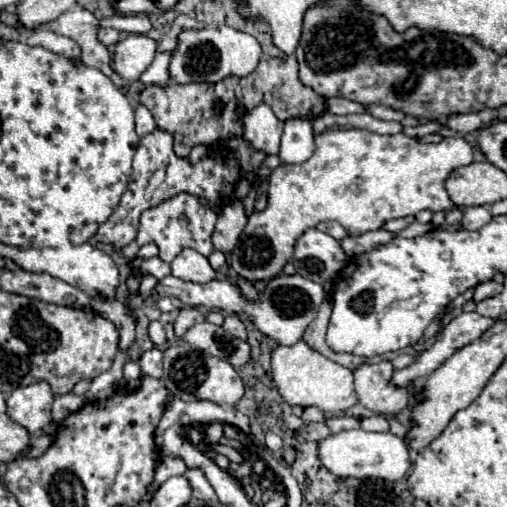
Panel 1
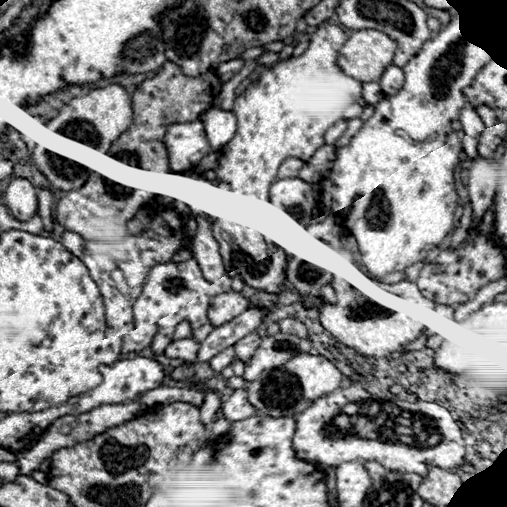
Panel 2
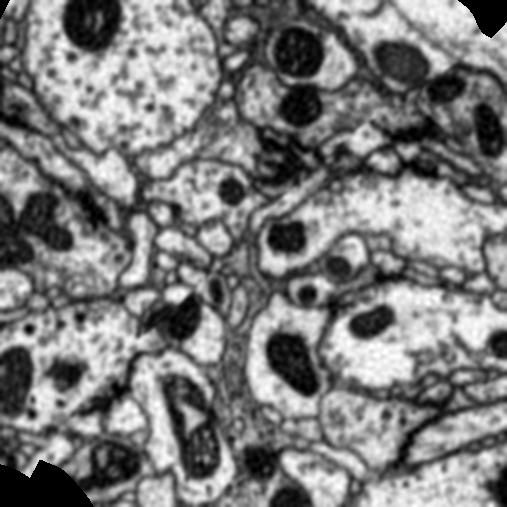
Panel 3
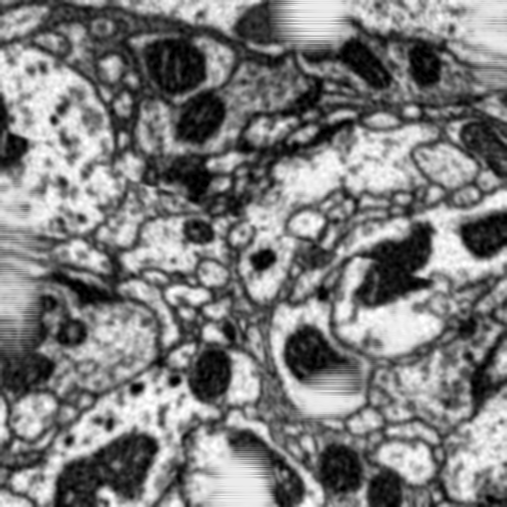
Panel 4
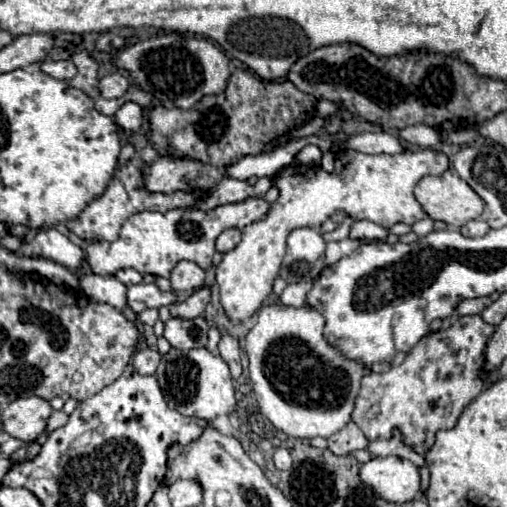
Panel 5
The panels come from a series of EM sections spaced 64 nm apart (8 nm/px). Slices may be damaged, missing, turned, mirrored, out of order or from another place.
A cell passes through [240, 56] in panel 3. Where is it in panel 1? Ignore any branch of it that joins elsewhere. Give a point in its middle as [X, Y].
[157, 75]

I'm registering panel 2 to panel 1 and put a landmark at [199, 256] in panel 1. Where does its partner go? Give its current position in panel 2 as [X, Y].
[223, 296]

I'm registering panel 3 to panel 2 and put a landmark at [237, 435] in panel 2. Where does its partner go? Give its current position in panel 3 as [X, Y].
[113, 318]

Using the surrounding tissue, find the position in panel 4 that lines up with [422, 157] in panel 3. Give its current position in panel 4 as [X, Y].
[329, 112]

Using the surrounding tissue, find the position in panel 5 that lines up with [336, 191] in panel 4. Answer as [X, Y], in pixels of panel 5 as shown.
[332, 216]

